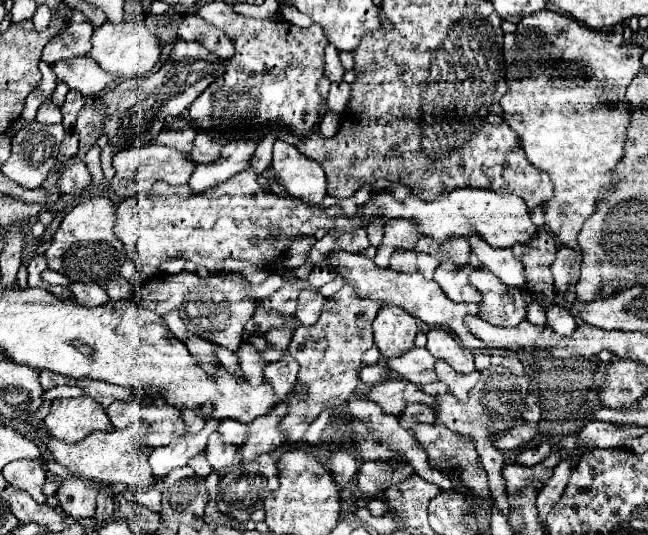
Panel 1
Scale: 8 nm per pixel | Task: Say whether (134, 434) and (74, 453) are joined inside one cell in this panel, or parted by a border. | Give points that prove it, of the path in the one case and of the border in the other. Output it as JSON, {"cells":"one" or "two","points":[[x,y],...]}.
{"cells":"one","points":[[104,453]]}

